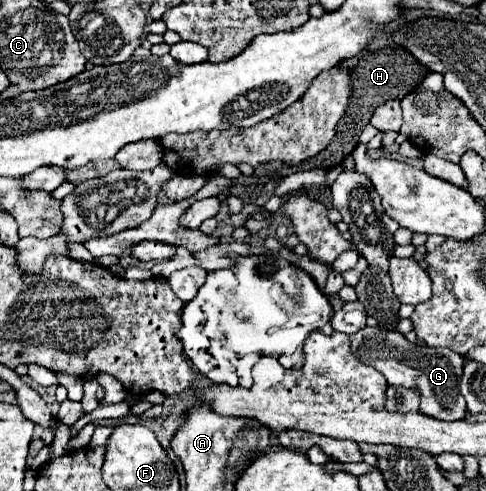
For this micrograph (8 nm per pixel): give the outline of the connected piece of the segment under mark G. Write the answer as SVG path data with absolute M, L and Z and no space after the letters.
M365 327L351 335L351 353L359 357L365 365L375 367L385 375L389 385L417 387L421 391L421 413L443 419L457 421L465 415L465 399L461 395L459 383L463 375L465 359L451 349L433 349L427 345L409 343L401 333L385 331L379 327Z

